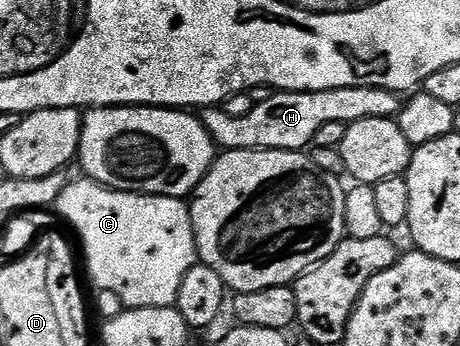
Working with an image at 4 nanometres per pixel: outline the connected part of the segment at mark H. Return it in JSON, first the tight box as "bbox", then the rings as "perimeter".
{"bbox":[201,86,401,152],"perimeter":[[[345,86],[320,92],[284,92],[271,94],[268,100],[260,99],[241,118],[232,118],[225,114],[221,106],[202,109],[201,119],[207,132],[215,139],[220,149],[249,150],[250,148],[268,148],[269,150],[289,150],[298,152],[306,149],[314,141],[317,130],[328,122],[341,122],[349,125],[361,122],[365,118],[398,117],[401,107],[401,96],[384,88],[373,86]]]}

